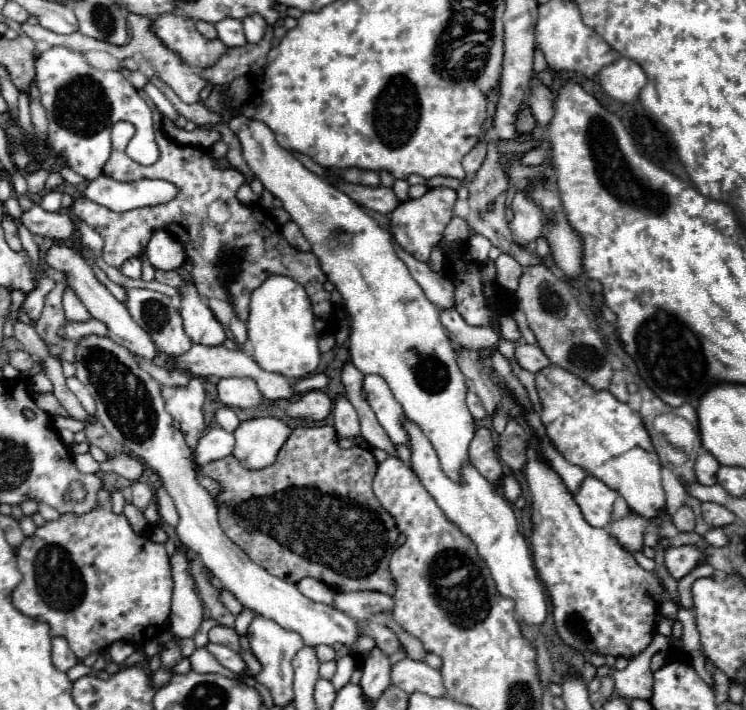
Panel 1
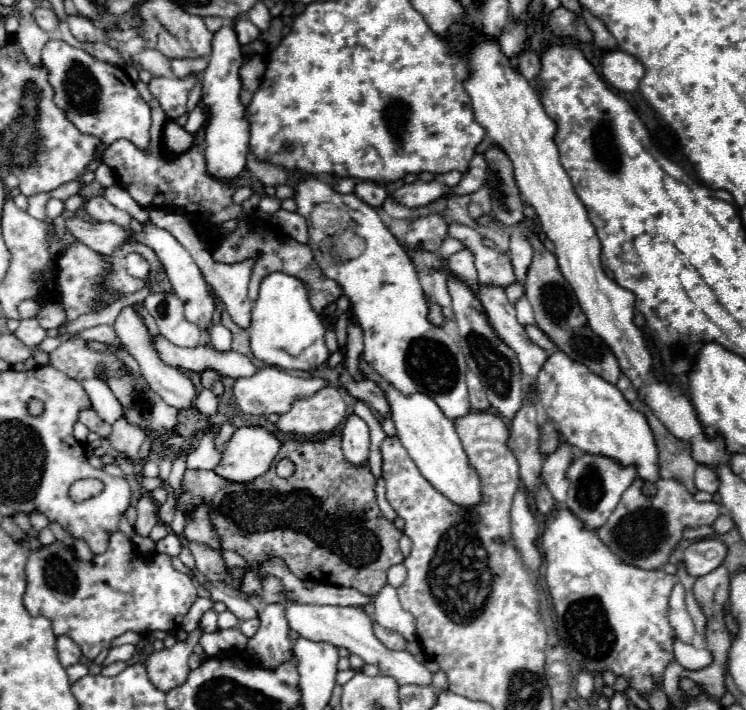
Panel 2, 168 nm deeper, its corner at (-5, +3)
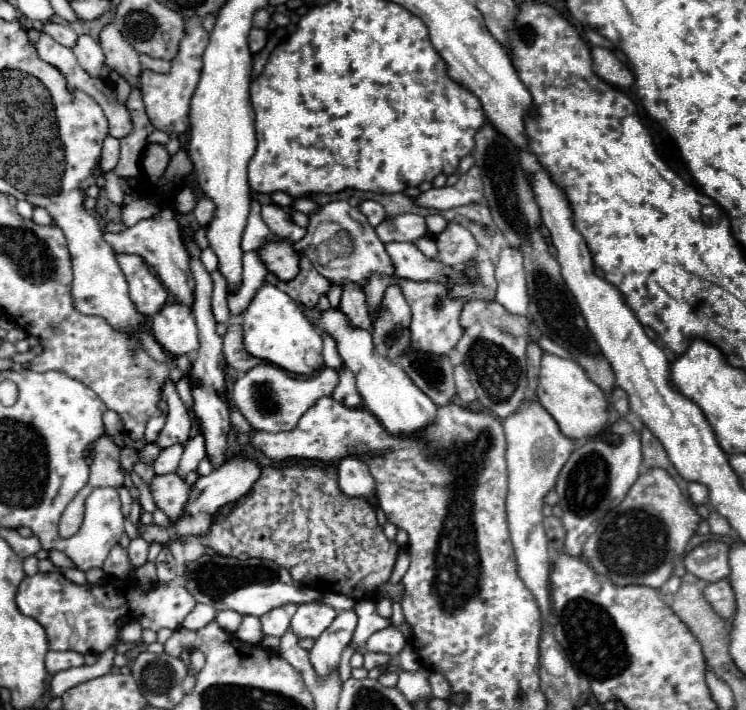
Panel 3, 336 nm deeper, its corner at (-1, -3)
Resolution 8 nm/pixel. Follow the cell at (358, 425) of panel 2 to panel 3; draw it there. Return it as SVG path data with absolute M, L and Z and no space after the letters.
M346 456L338 462L338 482L340 490L348 496L364 496L376 504L374 478L368 466L358 456Z

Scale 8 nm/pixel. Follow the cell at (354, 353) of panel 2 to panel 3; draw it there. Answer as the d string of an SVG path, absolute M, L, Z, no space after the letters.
M356 284L344 286L340 310L346 314L348 322L354 328L362 328L362 330L370 330L372 328L372 320L370 320L368 306L366 306L366 296L360 290L360 286L356 286Z

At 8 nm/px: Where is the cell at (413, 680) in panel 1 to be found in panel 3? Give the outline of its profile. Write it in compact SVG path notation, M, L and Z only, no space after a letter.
M316 602L304 604L304 606L298 606L296 614L292 616L290 628L298 638L316 640L340 613L341 610L336 610L326 604L316 604Z

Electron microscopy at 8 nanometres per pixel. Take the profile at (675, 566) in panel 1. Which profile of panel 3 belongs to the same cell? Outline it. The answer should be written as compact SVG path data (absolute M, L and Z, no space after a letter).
M710 540L696 546L684 558L684 566L696 578L706 582L718 582L730 574L728 566L728 546L720 540Z

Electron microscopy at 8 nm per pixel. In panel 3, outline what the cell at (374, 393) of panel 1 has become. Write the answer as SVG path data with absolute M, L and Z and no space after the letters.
M342 366L340 370L338 370L338 386L334 388L334 392L332 392L332 398L336 400L336 402L340 402L340 404L344 404L344 406L348 406L348 408L358 408L358 406L362 406L362 396L360 396L360 392L356 390L356 386L354 386L354 382L352 382L352 372L346 368L346 366Z

